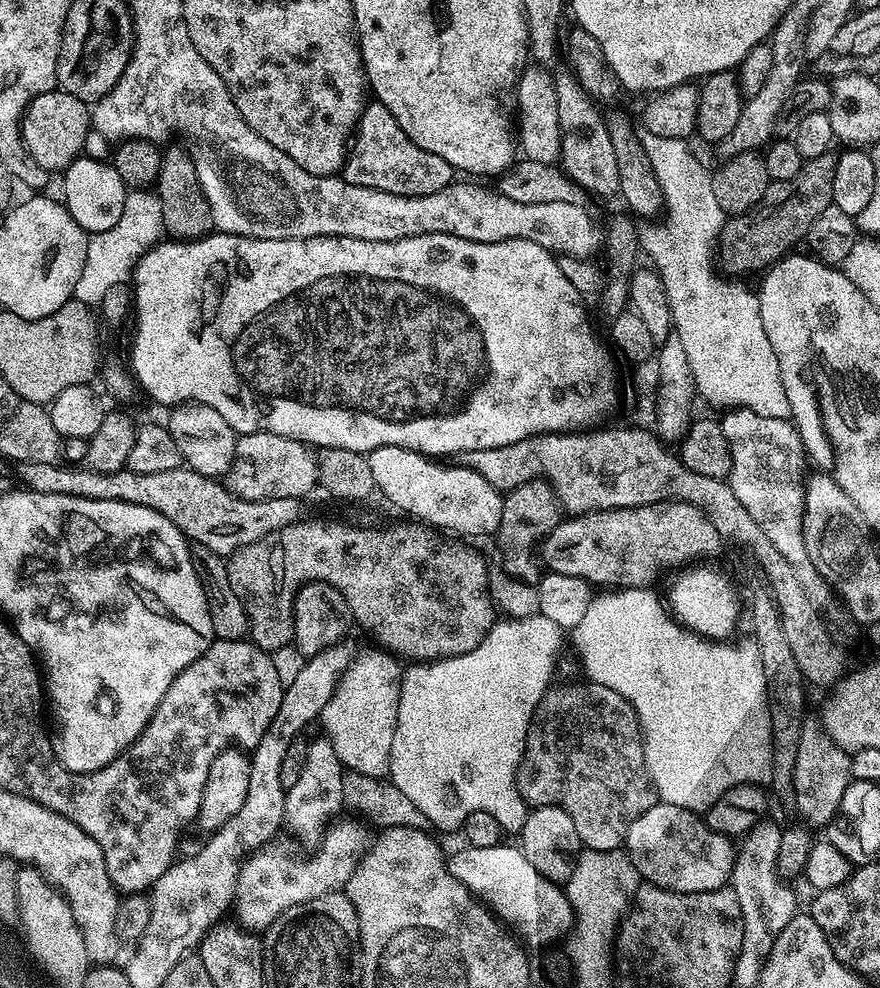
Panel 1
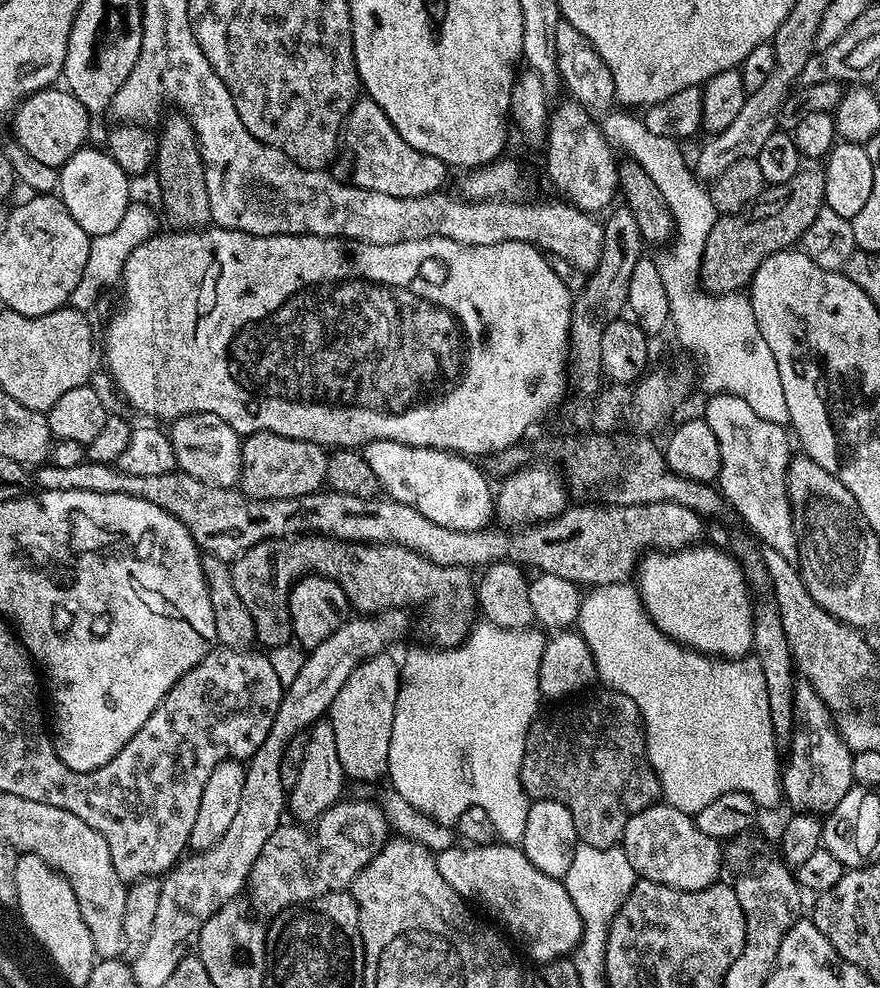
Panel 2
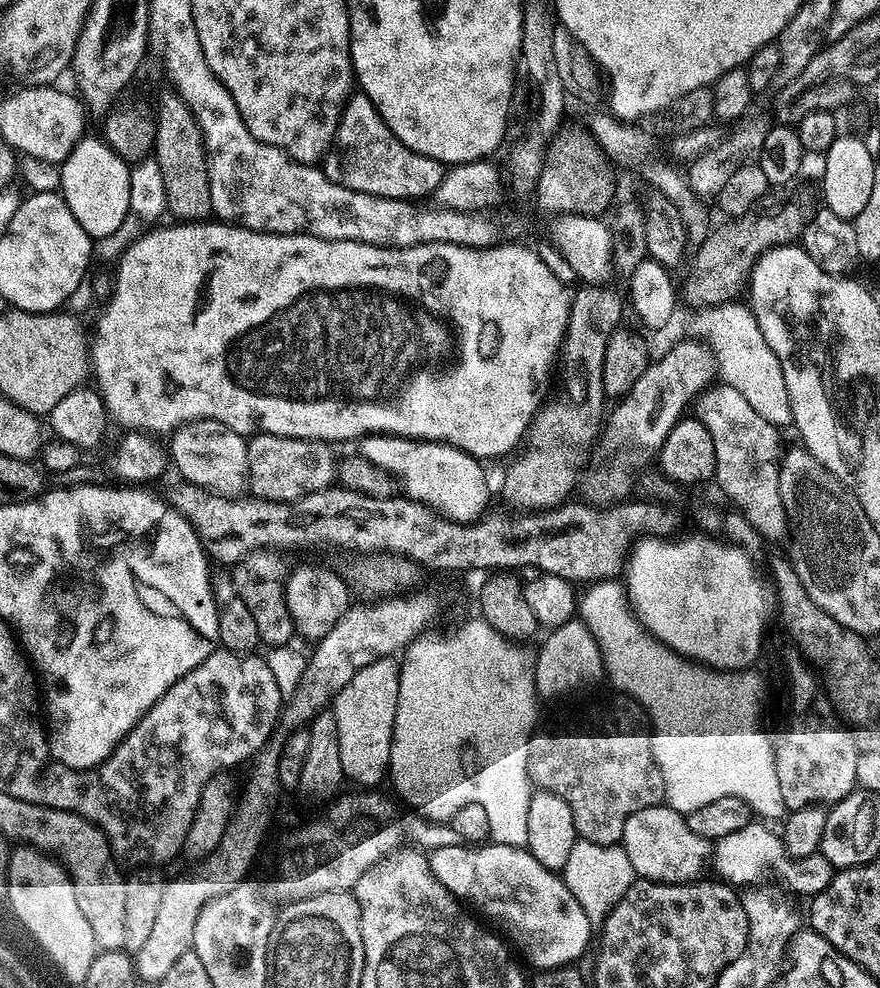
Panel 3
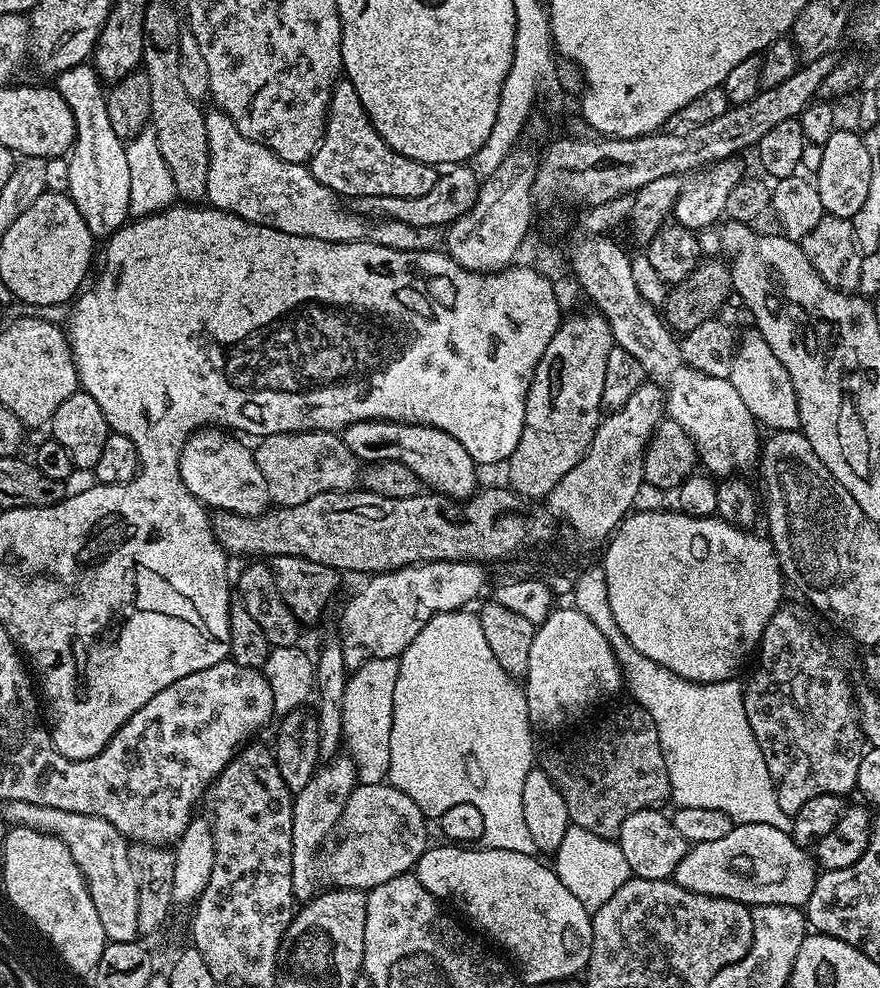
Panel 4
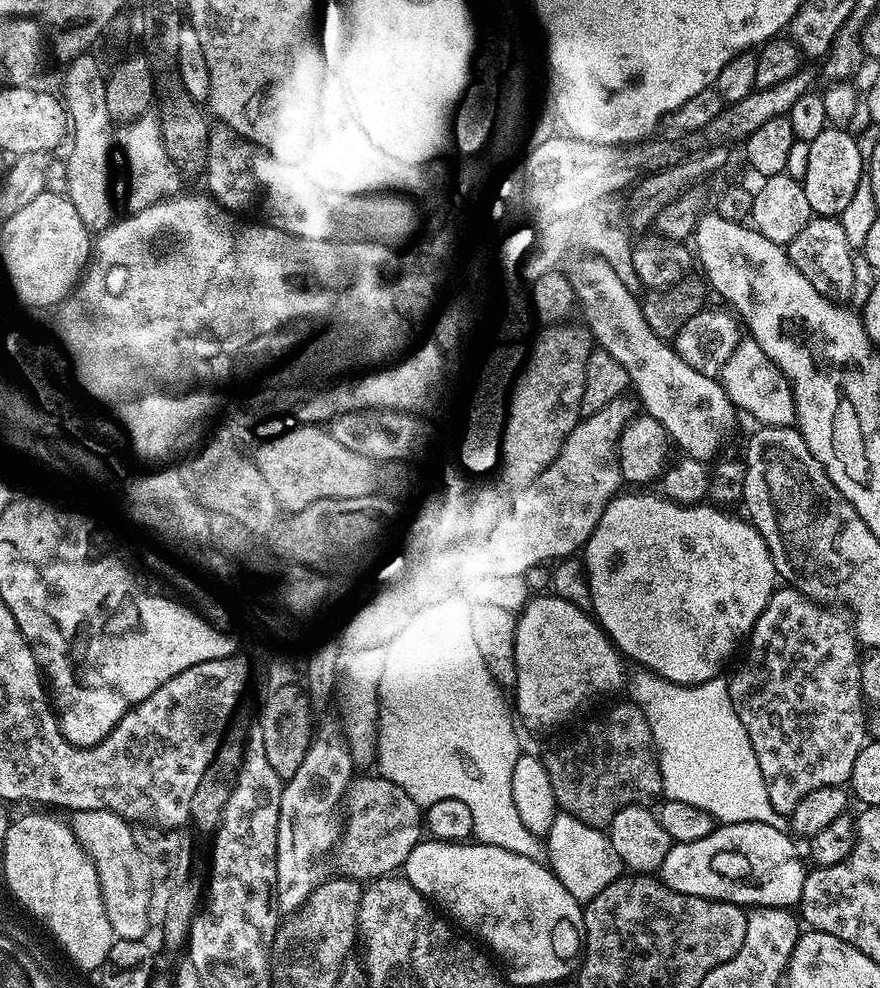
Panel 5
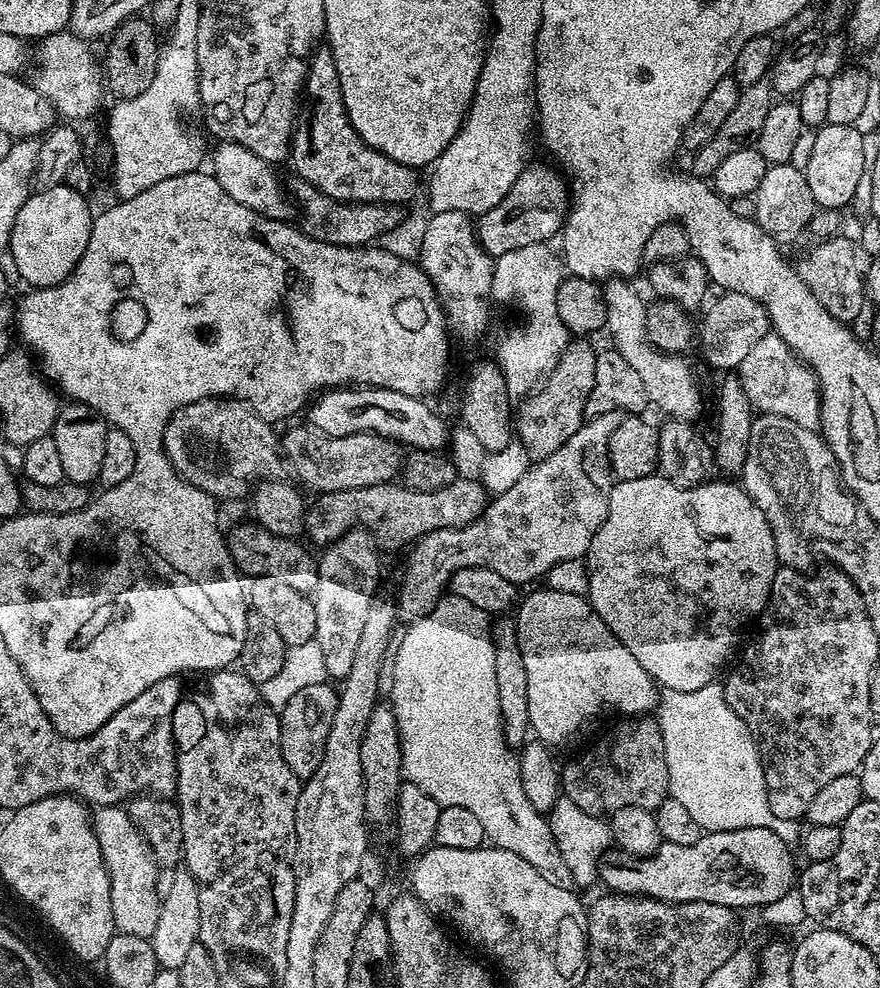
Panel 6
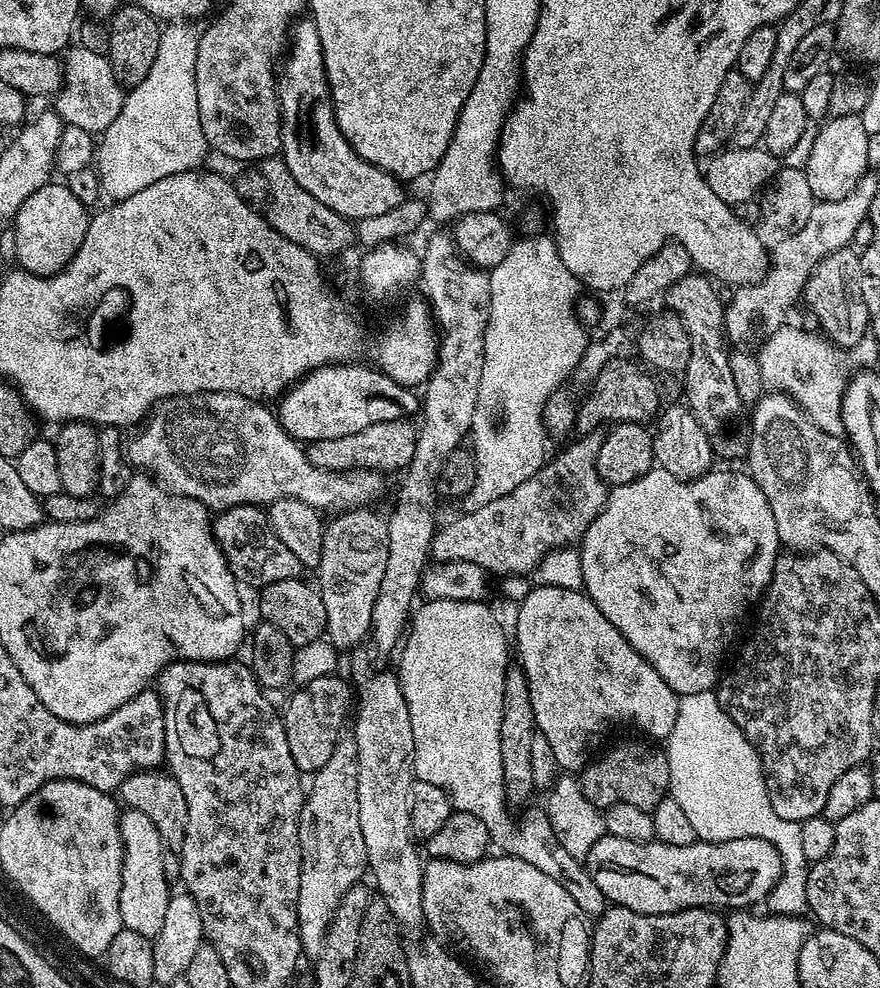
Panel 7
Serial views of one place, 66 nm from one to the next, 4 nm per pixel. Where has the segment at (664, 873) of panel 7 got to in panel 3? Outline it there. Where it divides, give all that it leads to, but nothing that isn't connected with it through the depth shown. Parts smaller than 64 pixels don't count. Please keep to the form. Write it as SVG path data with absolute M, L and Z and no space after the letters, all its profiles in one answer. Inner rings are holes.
M750 822L742 830L734 830L734 834L726 834L726 838L715 841L714 862L716 858L715 875L725 884L741 886L756 886L764 875L781 880L792 892L811 898L817 896L832 880L834 869L822 855L807 856L801 860L788 855L784 848L783 839L772 832L767 832L765 825L760 822Z

